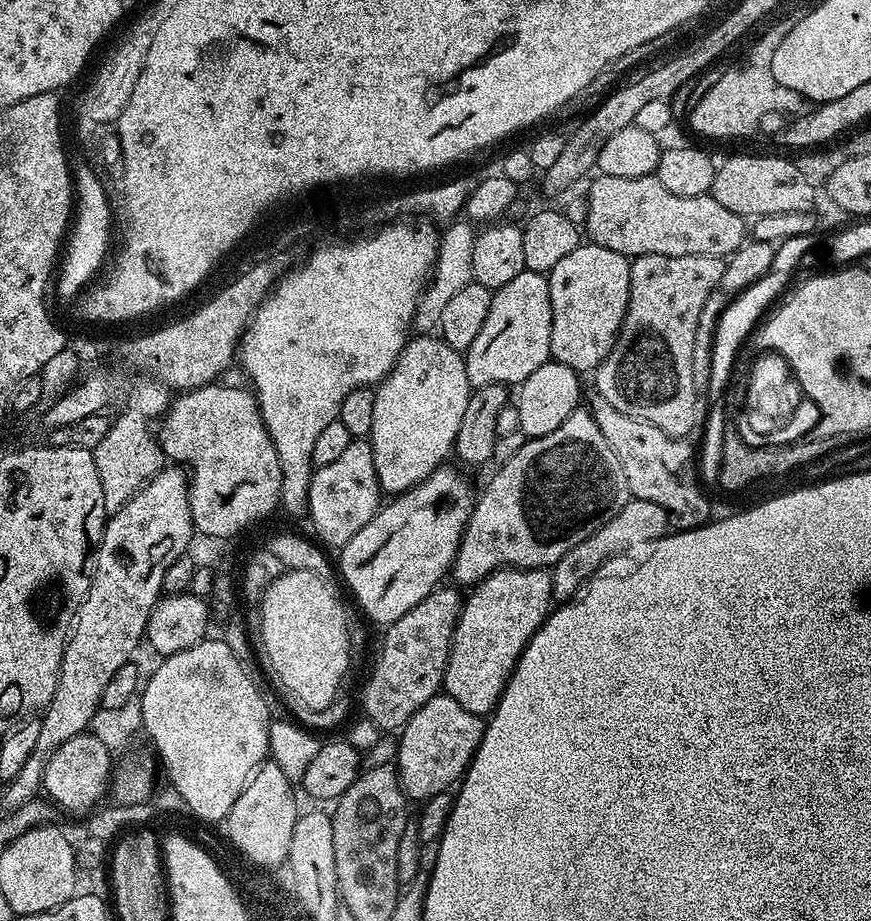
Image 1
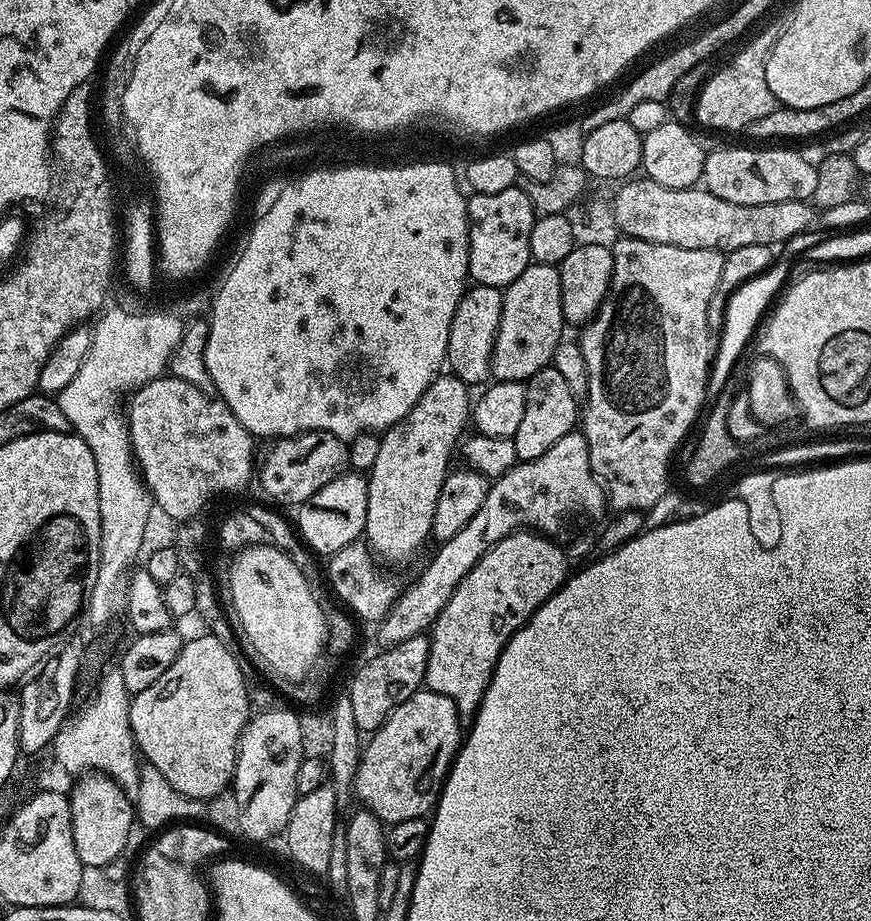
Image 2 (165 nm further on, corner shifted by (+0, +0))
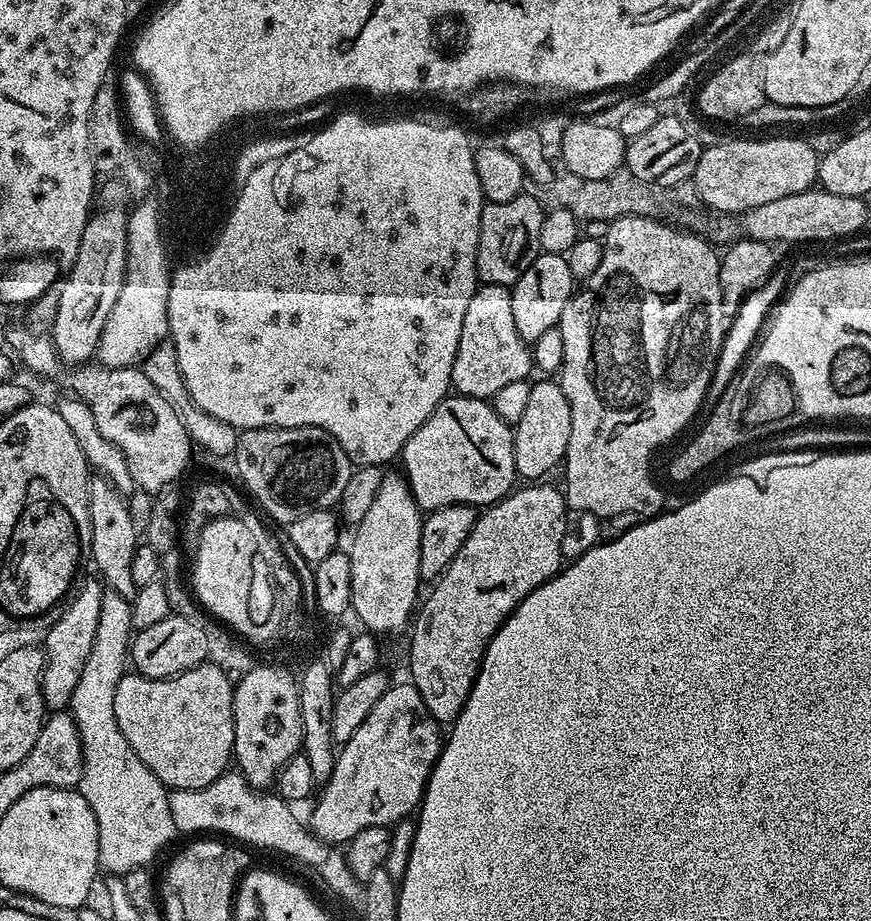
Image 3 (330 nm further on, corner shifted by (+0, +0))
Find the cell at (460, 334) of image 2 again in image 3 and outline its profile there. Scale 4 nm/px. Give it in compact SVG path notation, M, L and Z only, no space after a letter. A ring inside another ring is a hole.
M480 284L474 298L470 298L470 306L466 306L466 318L462 318L462 338L454 358L452 388L459 395L488 400L510 382L528 380L533 372L529 341L518 334L518 326L514 324L511 291L503 284Z

